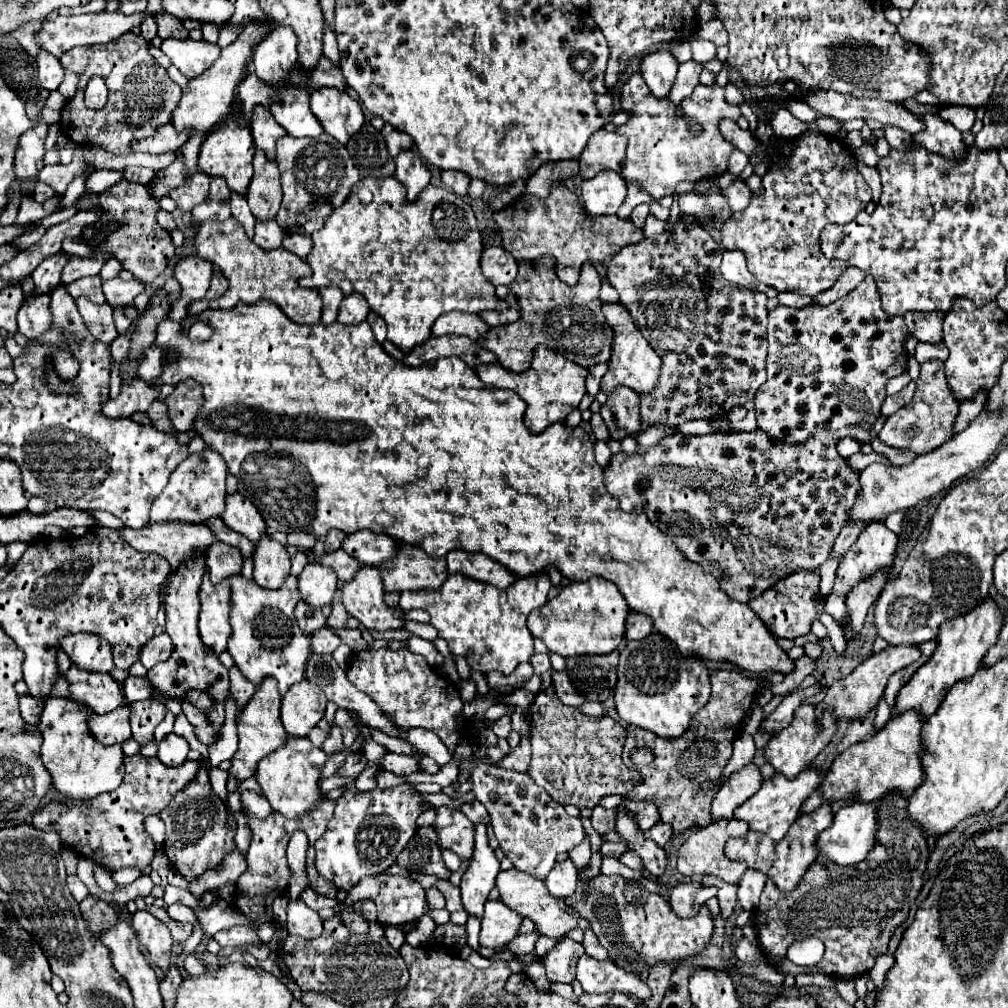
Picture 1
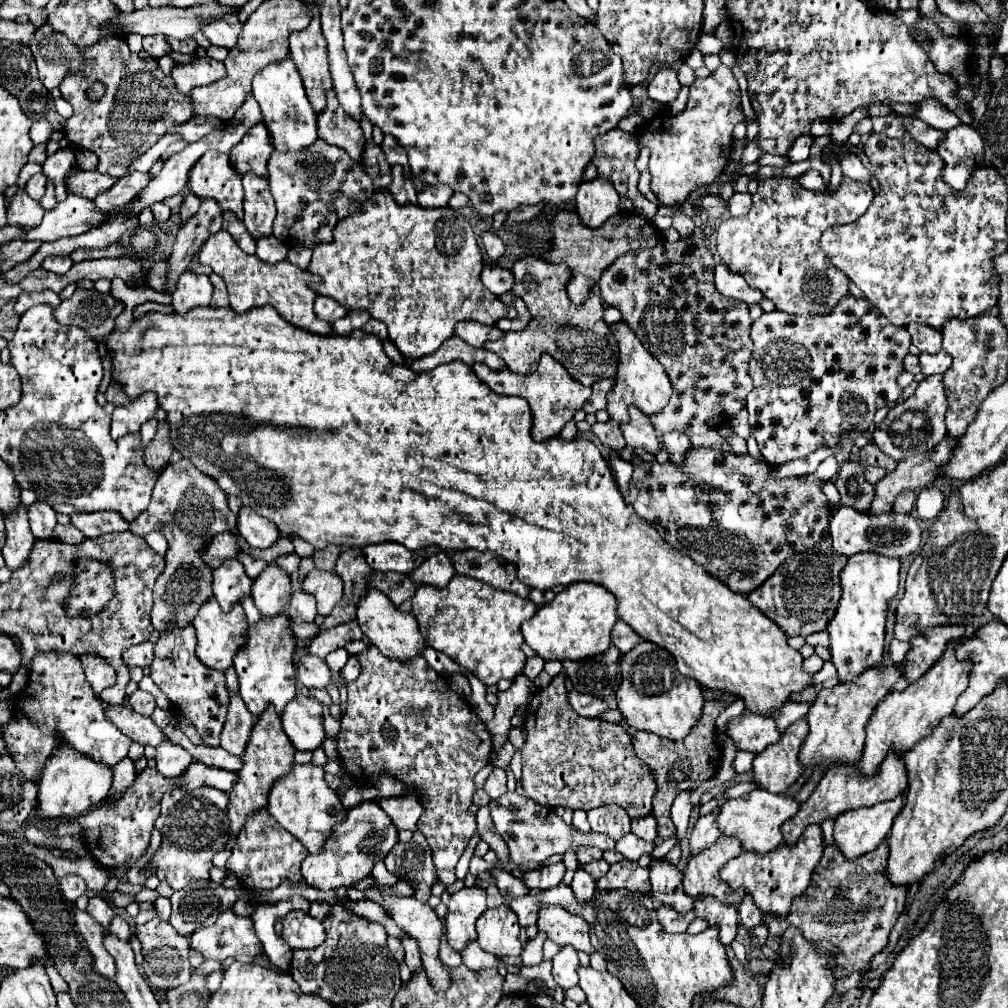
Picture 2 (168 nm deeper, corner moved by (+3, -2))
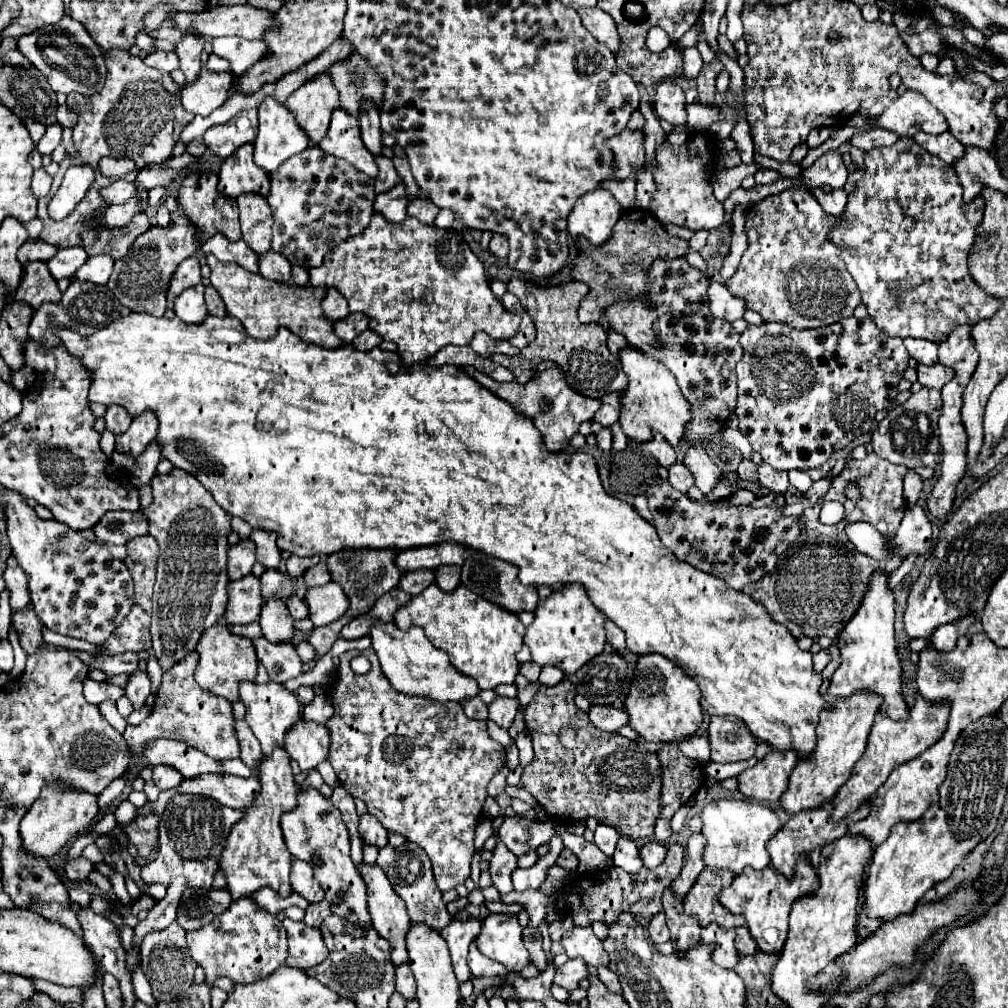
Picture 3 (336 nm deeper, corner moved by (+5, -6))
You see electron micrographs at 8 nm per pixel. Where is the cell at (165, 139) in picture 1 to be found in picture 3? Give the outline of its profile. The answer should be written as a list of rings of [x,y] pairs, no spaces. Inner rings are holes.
[[[244,110],[244,112],[236,114],[230,122],[208,128],[206,134],[204,134],[204,142],[214,154],[228,158],[240,146],[254,144],[256,132],[258,132],[256,110]]]

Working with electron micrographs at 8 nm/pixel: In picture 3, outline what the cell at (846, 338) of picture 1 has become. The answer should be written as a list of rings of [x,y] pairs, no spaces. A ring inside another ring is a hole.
[[[844,318],[838,324],[830,324],[818,330],[796,330],[790,328],[786,324],[776,324],[776,322],[762,322],[758,326],[746,326],[746,330],[740,334],[740,344],[744,350],[742,360],[738,362],[738,404],[736,404],[736,416],[740,420],[740,432],[750,440],[754,452],[758,452],[766,464],[770,464],[776,470],[810,470],[810,468],[820,468],[822,464],[826,464],[830,460],[830,456],[836,450],[846,448],[854,438],[868,434],[872,430],[874,424],[874,416],[878,410],[888,408],[896,396],[898,396],[898,382],[904,376],[904,370],[908,368],[908,360],[910,356],[906,356],[906,348],[902,344],[900,338],[888,338],[884,336],[876,324],[866,318],[866,320],[858,320],[858,318]]]

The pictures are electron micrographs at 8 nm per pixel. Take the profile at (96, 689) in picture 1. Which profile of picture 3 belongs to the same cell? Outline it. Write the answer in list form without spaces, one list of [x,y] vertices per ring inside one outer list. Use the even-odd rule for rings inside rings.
[[[154,740],[146,748],[146,762],[150,766],[166,764],[176,768],[184,778],[196,778],[200,774],[224,774],[222,764],[210,760],[210,756],[182,744],[178,740]]]

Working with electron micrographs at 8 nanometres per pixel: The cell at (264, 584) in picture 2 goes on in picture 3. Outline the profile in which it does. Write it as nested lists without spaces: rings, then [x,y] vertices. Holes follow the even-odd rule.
[[[266,600],[260,616],[260,626],[264,638],[274,644],[290,644],[294,638],[294,618],[282,600]]]

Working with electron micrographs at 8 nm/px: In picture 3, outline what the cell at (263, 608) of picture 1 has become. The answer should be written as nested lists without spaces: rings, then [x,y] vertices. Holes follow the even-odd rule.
[[[242,682],[240,684],[240,700],[246,706],[246,722],[252,728],[254,736],[262,744],[264,756],[270,756],[270,752],[278,746],[284,746],[284,734],[300,720],[300,702],[296,694],[288,692],[278,682],[268,684],[256,684],[256,682]]]

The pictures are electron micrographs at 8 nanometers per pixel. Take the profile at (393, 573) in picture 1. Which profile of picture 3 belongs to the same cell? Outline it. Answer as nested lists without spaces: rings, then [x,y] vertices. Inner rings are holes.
[[[436,568],[436,584],[444,592],[452,592],[460,586],[460,568]]]

